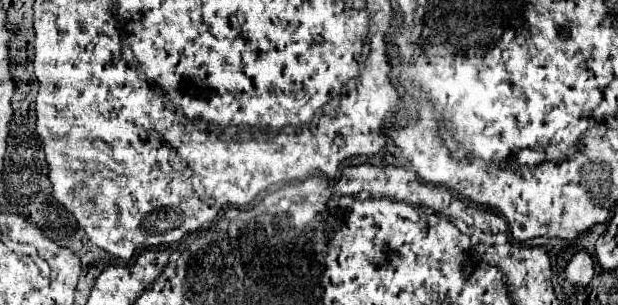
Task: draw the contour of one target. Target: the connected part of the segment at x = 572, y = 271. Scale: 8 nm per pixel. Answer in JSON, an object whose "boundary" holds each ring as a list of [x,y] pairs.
{"boundary":[[[578,251],[566,265],[566,281],[572,285],[588,285],[594,275],[592,257],[586,251]]]}

